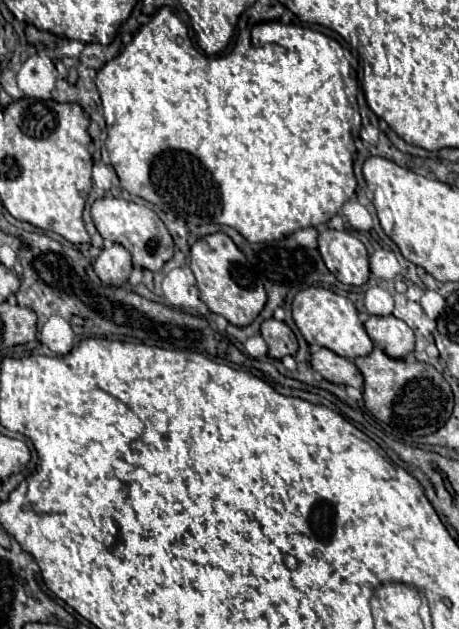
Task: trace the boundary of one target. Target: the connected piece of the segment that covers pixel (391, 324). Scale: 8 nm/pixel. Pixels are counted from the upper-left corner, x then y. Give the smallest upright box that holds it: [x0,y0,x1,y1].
[364,316,414,358]

